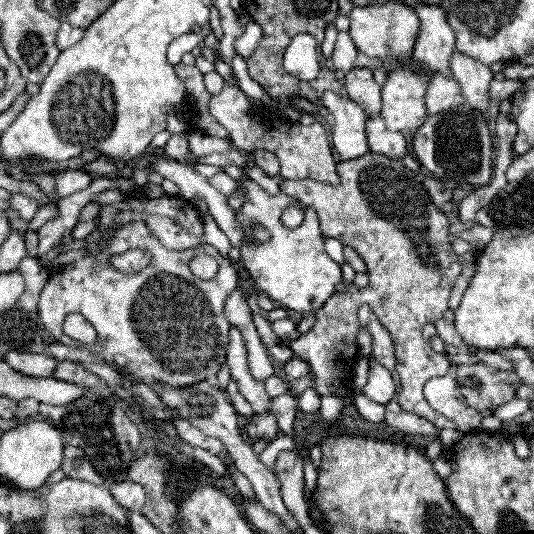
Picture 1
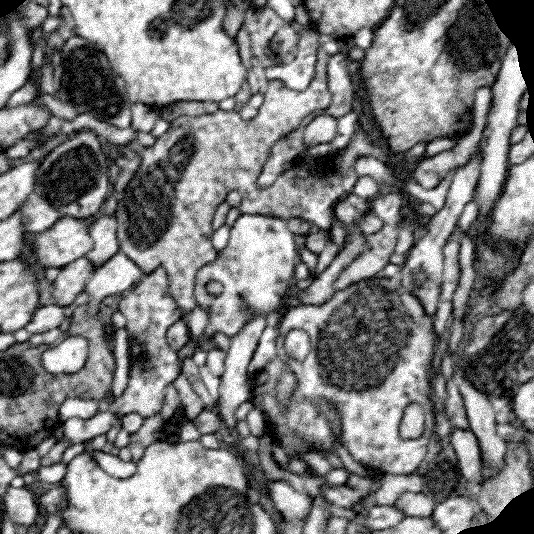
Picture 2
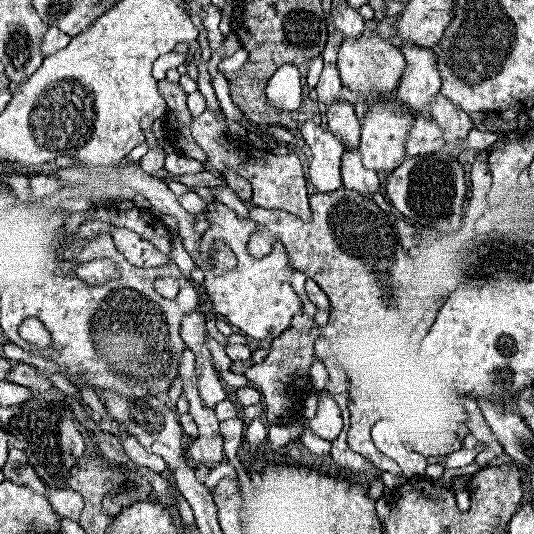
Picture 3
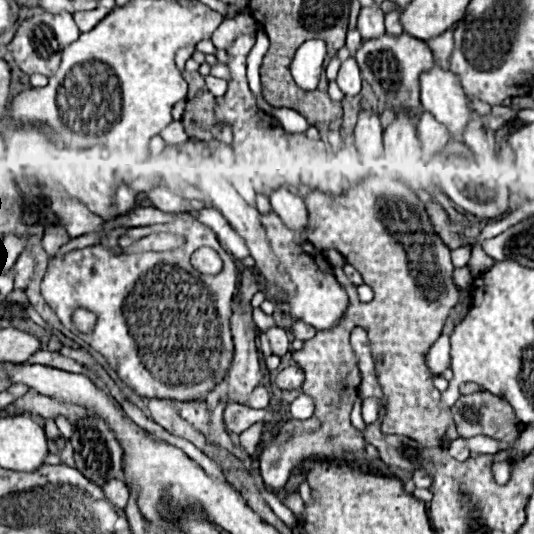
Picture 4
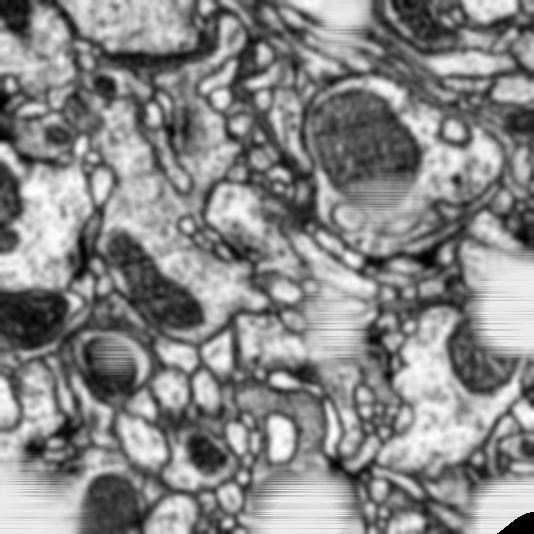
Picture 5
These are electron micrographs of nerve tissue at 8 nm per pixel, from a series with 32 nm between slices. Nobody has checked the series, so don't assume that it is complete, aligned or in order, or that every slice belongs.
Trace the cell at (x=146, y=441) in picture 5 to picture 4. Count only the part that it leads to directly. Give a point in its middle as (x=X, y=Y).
(x=442, y=94)

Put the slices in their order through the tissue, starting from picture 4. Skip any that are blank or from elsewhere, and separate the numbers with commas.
4, 5, 2, 1, 3

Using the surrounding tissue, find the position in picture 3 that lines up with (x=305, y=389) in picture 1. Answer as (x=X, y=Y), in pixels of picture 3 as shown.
(x=254, y=417)

